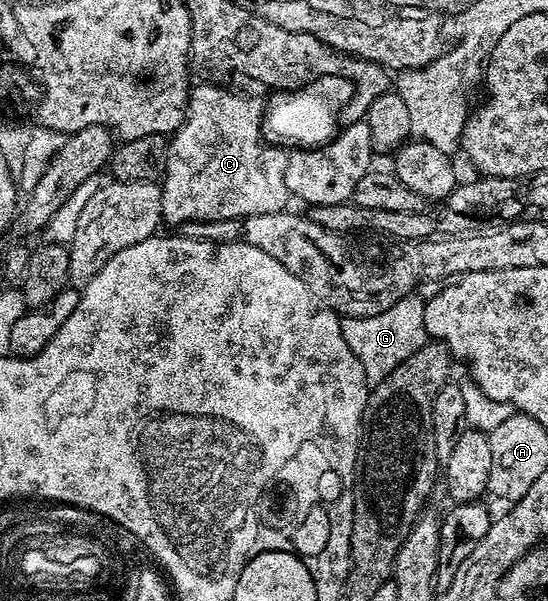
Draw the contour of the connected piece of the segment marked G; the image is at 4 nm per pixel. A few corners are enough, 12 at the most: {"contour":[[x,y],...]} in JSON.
{"contour":[[408,296],[368,318],[343,318],[368,383],[428,342],[425,302]]}

